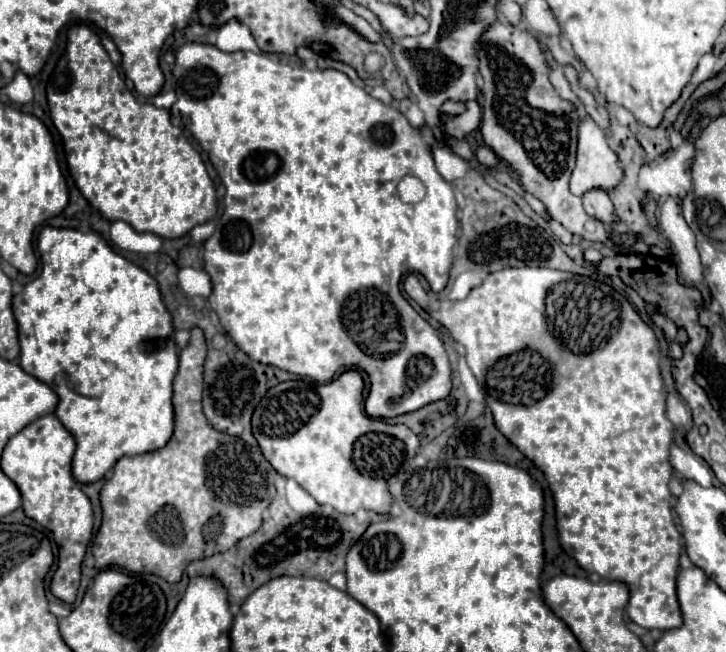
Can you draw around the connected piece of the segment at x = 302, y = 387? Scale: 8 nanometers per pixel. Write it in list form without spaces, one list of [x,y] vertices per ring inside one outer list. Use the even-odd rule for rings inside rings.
[[[344,371],[340,377],[318,385],[308,379],[284,381],[272,389],[260,401],[252,415],[252,431],[258,439],[264,457],[272,467],[284,475],[296,479],[320,505],[332,505],[344,515],[352,515],[358,509],[376,513],[390,513],[392,495],[388,491],[388,479],[396,475],[404,461],[416,455],[420,445],[416,433],[404,425],[388,425],[382,419],[370,419],[364,413],[364,379],[358,371]]]

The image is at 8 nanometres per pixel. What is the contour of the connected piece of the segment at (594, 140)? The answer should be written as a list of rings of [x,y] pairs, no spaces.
[[[584,117],[578,125],[576,167],[570,179],[572,193],[582,197],[584,191],[590,191],[592,187],[608,191],[620,183],[622,175],[618,157],[608,147],[604,131],[590,117]]]

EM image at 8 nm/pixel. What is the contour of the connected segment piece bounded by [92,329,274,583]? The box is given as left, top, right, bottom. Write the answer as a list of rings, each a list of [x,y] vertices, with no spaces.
[[[192,329],[190,333],[192,339],[188,347],[180,351],[180,367],[174,379],[174,437],[162,449],[156,449],[152,453],[122,457],[116,463],[112,477],[100,491],[104,517],[92,545],[96,569],[116,565],[124,567],[130,573],[154,573],[168,583],[178,583],[184,569],[194,559],[204,559],[220,551],[228,551],[236,541],[258,531],[262,513],[274,497],[266,475],[262,475],[262,471],[250,457],[250,445],[238,437],[216,431],[206,421],[202,411],[202,369],[206,359],[206,339],[202,329]]]

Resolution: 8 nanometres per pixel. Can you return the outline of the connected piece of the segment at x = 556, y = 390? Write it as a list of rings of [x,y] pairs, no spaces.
[[[509,267],[490,273],[484,283],[470,291],[470,295],[464,301],[438,301],[438,307],[432,307],[432,303],[426,299],[426,291],[418,283],[414,275],[408,275],[404,281],[404,291],[424,309],[440,321],[450,335],[464,345],[466,349],[466,361],[476,375],[478,383],[486,387],[486,403],[492,409],[494,421],[498,431],[508,437],[542,473],[546,475],[550,489],[554,493],[556,501],[556,519],[558,519],[558,533],[560,533],[560,545],[562,549],[572,555],[580,567],[586,571],[594,571],[600,577],[608,581],[622,581],[630,589],[630,601],[628,601],[628,615],[630,619],[644,627],[644,629],[674,629],[682,625],[682,613],[676,597],[676,575],[680,569],[680,533],[672,519],[672,493],[668,489],[670,477],[672,477],[672,465],[670,465],[670,445],[674,439],[674,425],[666,417],[666,391],[664,381],[660,373],[660,347],[654,331],[640,319],[636,309],[630,305],[630,301],[614,291],[610,285],[600,283],[590,277],[546,269],[546,267]]]

